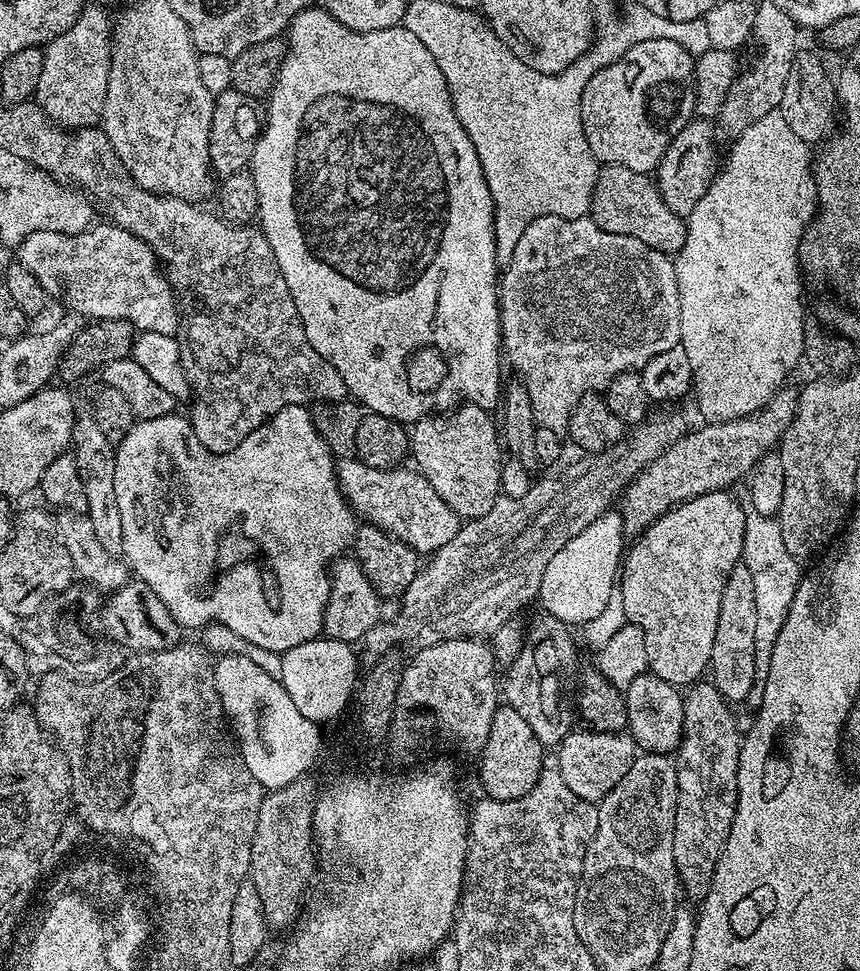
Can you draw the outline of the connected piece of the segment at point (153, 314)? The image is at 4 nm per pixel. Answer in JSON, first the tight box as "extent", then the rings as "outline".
{"extent":[15,222,178,336],"outline":[[[96,222],[85,228],[83,232],[71,234],[31,232],[20,241],[15,252],[15,259],[22,266],[26,266],[26,270],[30,270],[34,278],[38,278],[42,290],[48,293],[49,297],[56,299],[57,296],[65,304],[65,309],[69,313],[76,313],[81,318],[92,316],[88,318],[96,322],[101,320],[131,321],[140,332],[157,332],[171,336],[177,331],[176,304],[178,308],[178,300],[167,275],[162,274],[161,261],[150,245],[125,231],[124,228],[117,228],[111,222],[105,222],[105,224]]]}

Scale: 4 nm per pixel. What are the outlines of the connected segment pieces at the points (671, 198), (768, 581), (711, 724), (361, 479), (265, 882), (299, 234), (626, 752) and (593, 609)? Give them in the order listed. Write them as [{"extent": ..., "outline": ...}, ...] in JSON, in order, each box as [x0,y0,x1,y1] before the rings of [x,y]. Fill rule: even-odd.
[{"extent":[654,118,718,217],"outline":[[[692,118],[672,139],[666,154],[662,154],[654,179],[656,189],[662,194],[662,202],[666,202],[666,206],[670,206],[674,214],[688,217],[694,210],[694,206],[702,202],[702,194],[708,192],[708,187],[711,186],[712,179],[716,177],[718,171],[716,152],[712,149],[715,144],[718,144],[718,132],[713,121],[708,118]]]},{"extent":[742,510,801,678],"outline":[[[752,510],[746,515],[742,562],[747,565],[754,578],[754,610],[758,614],[756,675],[764,678],[768,674],[768,659],[772,655],[772,647],[786,622],[790,606],[798,600],[796,591],[800,588],[801,561],[792,556],[790,550],[786,550],[786,542],[782,542],[782,530],[779,523],[771,516],[764,516]]]},{"extent":[674,682,742,898],"outline":[[[711,682],[691,685],[683,698],[683,747],[678,756],[684,759],[684,765],[676,769],[674,862],[683,891],[685,888],[690,895],[703,898],[734,822],[742,728],[740,732],[732,717],[733,709]]]},{"extent":[336,458,462,554],"outline":[[[344,458],[336,465],[336,481],[340,483],[340,491],[349,508],[361,521],[397,536],[417,554],[434,554],[460,533],[462,520],[450,506],[446,506],[446,502],[442,502],[442,498],[438,498],[438,490],[430,486],[425,476],[409,468],[374,470],[374,466],[366,466],[361,460]]]},{"extent":[250,775,318,930],"outline":[[[311,775],[299,776],[294,782],[290,782],[290,786],[282,786],[281,788],[271,789],[265,795],[262,802],[262,810],[258,812],[258,830],[254,832],[254,842],[252,843],[252,866],[250,869],[250,882],[255,885],[258,890],[258,898],[262,898],[262,906],[264,907],[264,921],[267,922],[269,929],[289,928],[289,930],[297,927],[298,921],[301,919],[302,913],[306,908],[306,900],[304,895],[308,892],[308,887],[312,884],[312,879],[316,876],[316,844],[312,841],[314,837],[314,821],[316,819],[316,801],[318,799],[318,791],[316,792],[316,784],[312,781]]]},{"extent":[250,6,502,422],"outline":[[[313,6],[299,12],[291,24],[288,25],[286,32],[287,35],[290,34],[292,37],[287,37],[287,51],[284,53],[284,61],[280,66],[280,75],[276,77],[276,83],[266,100],[266,103],[268,103],[268,108],[266,104],[266,123],[263,125],[260,133],[260,139],[256,141],[256,149],[252,155],[250,171],[254,178],[254,184],[258,186],[258,198],[260,199],[260,210],[258,213],[259,227],[262,229],[264,235],[267,236],[270,246],[274,250],[274,258],[278,262],[280,273],[284,275],[286,286],[294,298],[294,306],[302,318],[304,329],[306,330],[306,338],[310,338],[310,346],[314,346],[314,350],[318,350],[318,354],[322,354],[324,360],[330,362],[330,366],[334,366],[338,370],[338,374],[342,374],[349,393],[368,412],[377,412],[391,420],[415,422],[423,419],[424,416],[443,414],[465,403],[465,401],[479,404],[481,408],[487,409],[493,406],[492,404],[499,405],[502,400],[502,383],[500,384],[500,360],[502,364],[502,309],[500,307],[500,294],[498,291],[498,268],[496,272],[496,267],[498,267],[496,258],[496,230],[494,228],[494,210],[496,208],[492,205],[490,186],[484,177],[484,171],[480,165],[476,147],[474,146],[474,142],[470,142],[466,130],[456,116],[456,109],[452,107],[452,94],[448,91],[448,83],[438,66],[438,62],[430,54],[430,50],[426,50],[426,46],[422,46],[422,42],[418,42],[418,38],[414,38],[414,34],[410,34],[408,29],[403,26],[387,28],[386,30],[374,30],[373,32],[355,32],[346,26],[342,26],[342,22],[338,22],[332,17],[328,13],[328,9],[323,6]]]},{"extent":[558,728,637,803],"outline":[[[582,728],[582,731],[569,731],[569,733],[559,743],[558,766],[560,768],[559,779],[566,789],[574,791],[574,794],[583,800],[592,803],[599,803],[604,796],[609,793],[626,776],[630,766],[637,753],[637,745],[633,737],[626,732],[598,732],[588,728]]]},{"extent":[538,510,626,626],"outline":[[[609,510],[586,526],[546,566],[538,597],[545,610],[566,624],[583,626],[600,616],[615,589],[626,543],[626,529],[619,511]]]}]

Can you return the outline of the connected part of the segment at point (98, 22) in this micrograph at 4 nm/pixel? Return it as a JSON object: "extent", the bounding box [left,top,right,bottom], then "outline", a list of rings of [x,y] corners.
{"extent":[36,7,112,130],"outline":[[[85,7],[74,24],[44,48],[42,78],[38,78],[36,87],[38,100],[44,103],[47,119],[64,130],[90,128],[101,123],[112,62],[112,30],[108,12],[100,8]]]}

